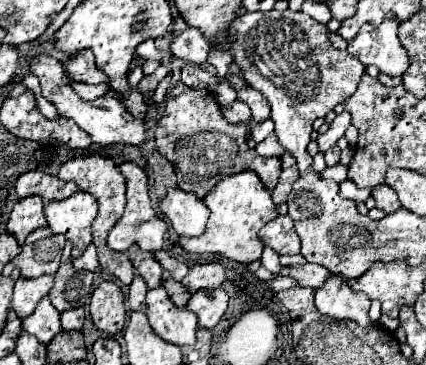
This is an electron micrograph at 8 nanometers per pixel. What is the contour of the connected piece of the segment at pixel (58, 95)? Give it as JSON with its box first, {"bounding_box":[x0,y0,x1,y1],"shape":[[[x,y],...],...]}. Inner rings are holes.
{"bounding_box":[31,55,147,145],"shape":[[[47,55],[45,61],[31,61],[31,73],[35,73],[39,77],[41,83],[41,93],[45,99],[49,99],[57,111],[69,119],[73,119],[83,131],[87,131],[93,139],[93,143],[97,145],[115,145],[115,143],[127,143],[127,145],[143,145],[147,139],[147,129],[145,129],[145,121],[143,119],[135,119],[123,105],[121,95],[115,91],[109,91],[107,95],[95,99],[95,101],[83,101],[69,85],[67,85],[67,75],[65,69],[61,65],[61,61],[57,61],[55,57]]]}

